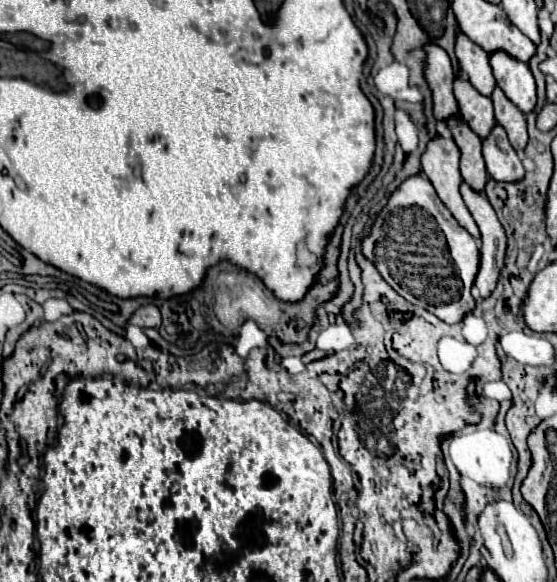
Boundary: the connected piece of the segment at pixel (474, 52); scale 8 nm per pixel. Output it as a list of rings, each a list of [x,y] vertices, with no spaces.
[[[461,32],[457,34],[455,54],[459,58],[461,70],[467,74],[467,80],[473,84],[473,88],[483,96],[491,96],[497,82],[495,82],[491,66],[489,66],[489,54],[485,50],[481,50],[481,46],[477,46],[469,38],[465,38],[465,34],[461,34]]]

